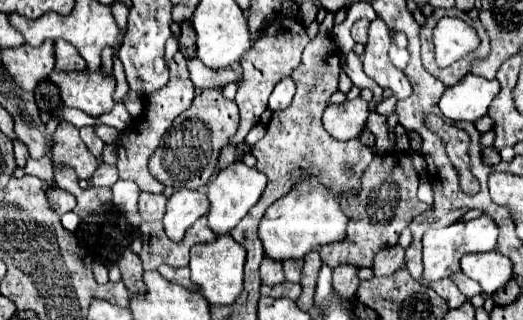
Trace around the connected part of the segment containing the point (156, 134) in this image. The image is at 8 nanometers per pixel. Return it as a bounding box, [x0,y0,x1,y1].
[116,52,194,192]

